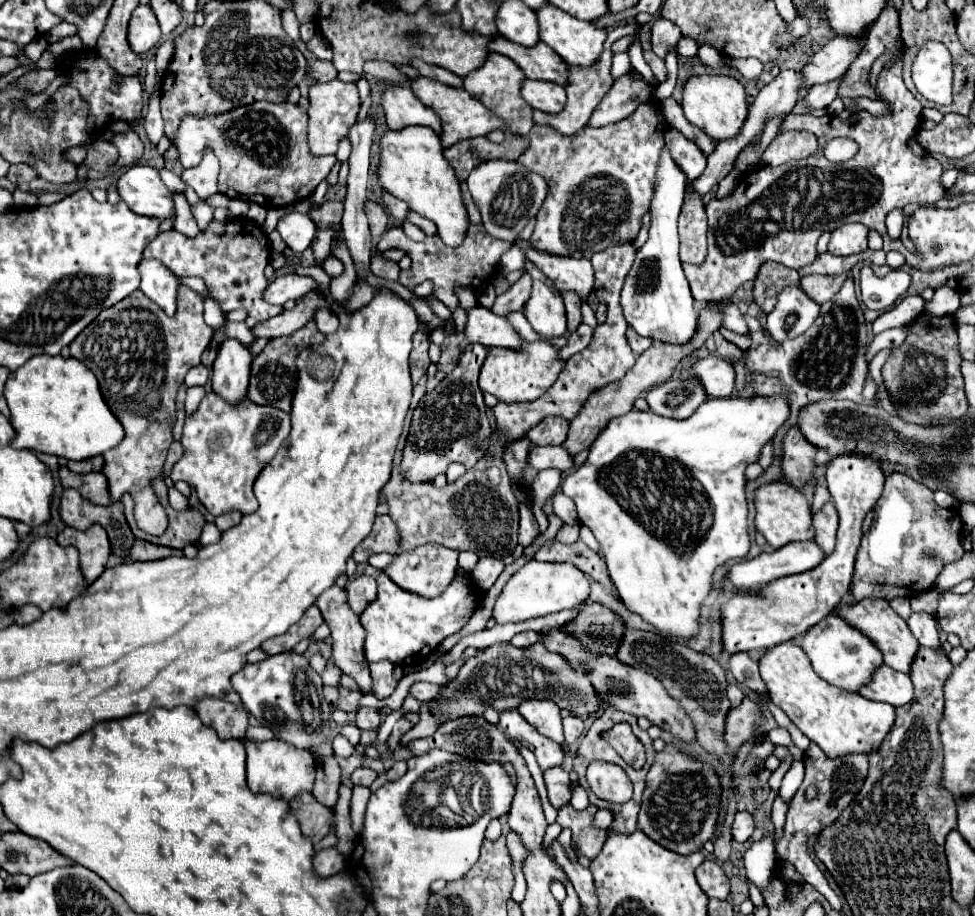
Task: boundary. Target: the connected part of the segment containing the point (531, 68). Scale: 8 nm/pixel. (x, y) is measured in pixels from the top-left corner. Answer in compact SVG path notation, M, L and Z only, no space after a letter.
M497 35L489 41L489 49L515 61L529 79L543 79L565 85L567 63L563 63L563 59L559 59L559 55L555 55L555 51L551 51L551 47L547 47L543 41L533 47L523 47Z

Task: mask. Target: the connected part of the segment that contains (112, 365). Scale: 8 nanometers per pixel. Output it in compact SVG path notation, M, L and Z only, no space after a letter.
M181 285L175 317L167 317L161 307L151 303L151 299L147 299L143 295L143 291L137 289L123 301L103 309L97 315L97 319L91 325L87 325L75 337L75 341L69 345L71 355L75 359L81 359L97 375L105 403L109 405L109 409L121 421L121 425L125 429L125 439L117 447L103 453L103 459L105 459L103 475L107 477L107 483L109 483L109 495L113 497L113 501L119 501L121 495L125 491L129 491L135 499L137 525L139 525L139 529L143 529L151 535L163 535L167 529L167 515L151 489L151 479L163 475L161 467L165 463L167 449L173 443L171 429L175 425L175 415L177 415L177 409L175 409L177 389L183 383L187 371L193 365L201 363L202 353L209 347L212 338L211 327L207 327L207 323L203 323L201 295L197 295L193 289Z

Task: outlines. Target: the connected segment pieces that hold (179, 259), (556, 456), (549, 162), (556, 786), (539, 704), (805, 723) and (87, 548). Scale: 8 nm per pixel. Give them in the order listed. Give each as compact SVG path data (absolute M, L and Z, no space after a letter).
M213 219L209 227L201 231L197 237L185 237L175 229L159 233L149 243L143 257L161 261L175 275L201 277L225 313L233 309L243 309L247 311L245 323L253 327L255 323L279 315L283 311L283 307L269 307L269 303L263 303L263 299L259 299L263 287L267 287L263 269L269 263L271 247L269 241L261 243L257 233L261 233L261 229L247 219L229 219L229 221Z
M533 445L531 451L529 451L529 457L527 457L527 463L529 467L541 471L541 469L561 469L561 471L569 471L573 467L573 457L567 455L567 451L563 447L539 447L539 445Z
M641 103L629 117L599 129L583 127L577 135L565 137L555 133L551 127L533 125L529 131L529 147L517 159L527 171L539 173L547 185L547 197L537 213L537 225L531 235L531 243L537 249L553 255L571 255L571 257L591 257L597 251L603 251L615 243L635 239L641 229L641 219L649 211L655 195L655 173L659 167L659 157L665 147L665 129L667 121L663 111L655 103Z
M561 765L543 771L543 779L545 779L545 785L547 785L549 801L553 803L555 809L569 803L569 799L571 799L571 791L569 791L571 781L569 781L569 773Z
M529 699L517 707L517 711L545 737L563 745L563 729L561 729L561 709L547 699Z
M793 641L767 649L759 659L759 673L767 685L771 701L781 707L787 717L829 757L873 751L895 721L895 709L891 705L869 701L859 693L839 689L821 679L813 671L805 651Z
M91 525L85 531L75 531L71 527L65 527L57 535L59 545L75 545L79 549L81 569L85 573L87 583L93 583L105 569L112 548L107 532L101 525Z

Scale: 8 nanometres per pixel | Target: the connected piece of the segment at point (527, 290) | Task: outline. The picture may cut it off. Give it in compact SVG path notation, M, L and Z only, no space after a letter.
M525 271L521 275L521 279L515 285L509 287L507 293L503 293L495 299L495 305L491 307L491 311L495 311L497 315L507 315L511 311L521 311L525 307L527 299L531 297L531 287L533 287L533 279Z

